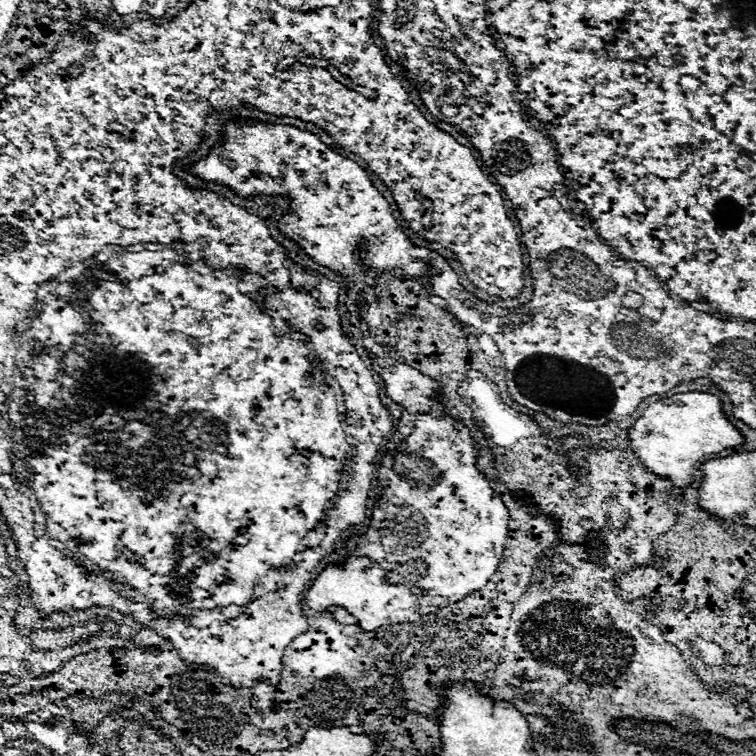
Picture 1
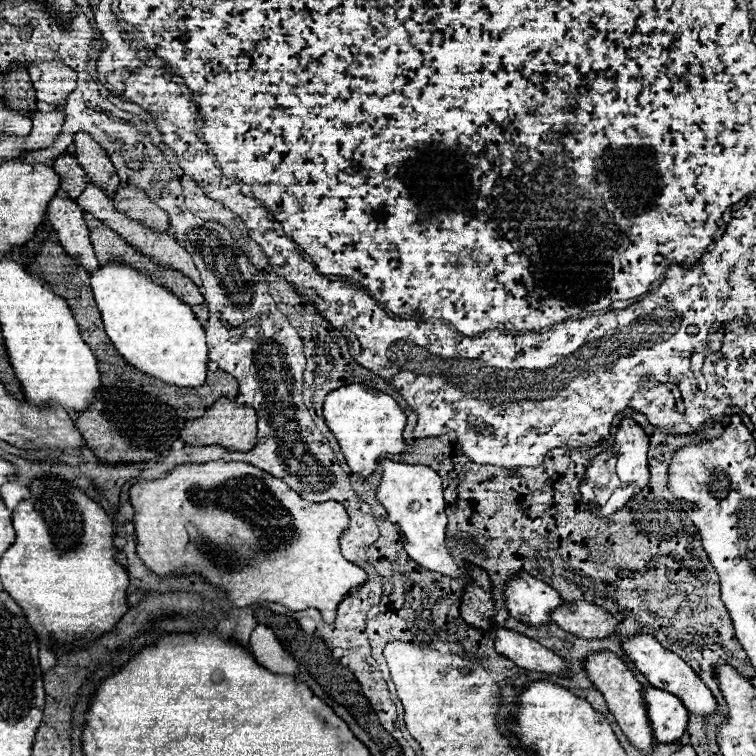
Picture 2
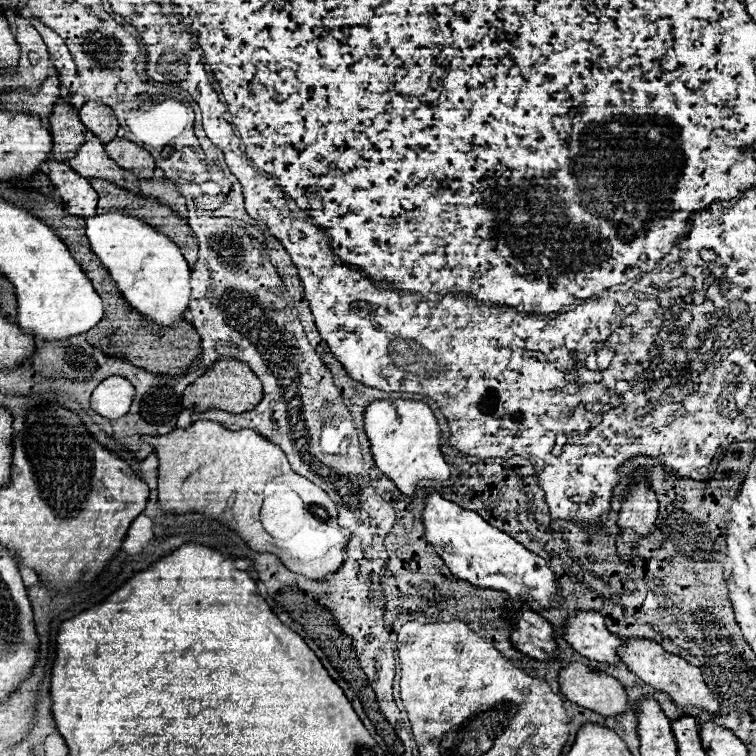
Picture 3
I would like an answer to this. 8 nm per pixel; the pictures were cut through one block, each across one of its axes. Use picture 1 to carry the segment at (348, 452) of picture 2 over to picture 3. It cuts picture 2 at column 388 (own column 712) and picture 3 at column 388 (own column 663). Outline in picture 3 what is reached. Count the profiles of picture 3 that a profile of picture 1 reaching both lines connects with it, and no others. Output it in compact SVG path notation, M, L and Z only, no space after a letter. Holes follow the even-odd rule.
M378 400L366 408L364 430L370 440L370 450L376 466L396 484L396 488L414 496L420 480L448 480L450 464L440 450L442 432L428 404L416 400Z

